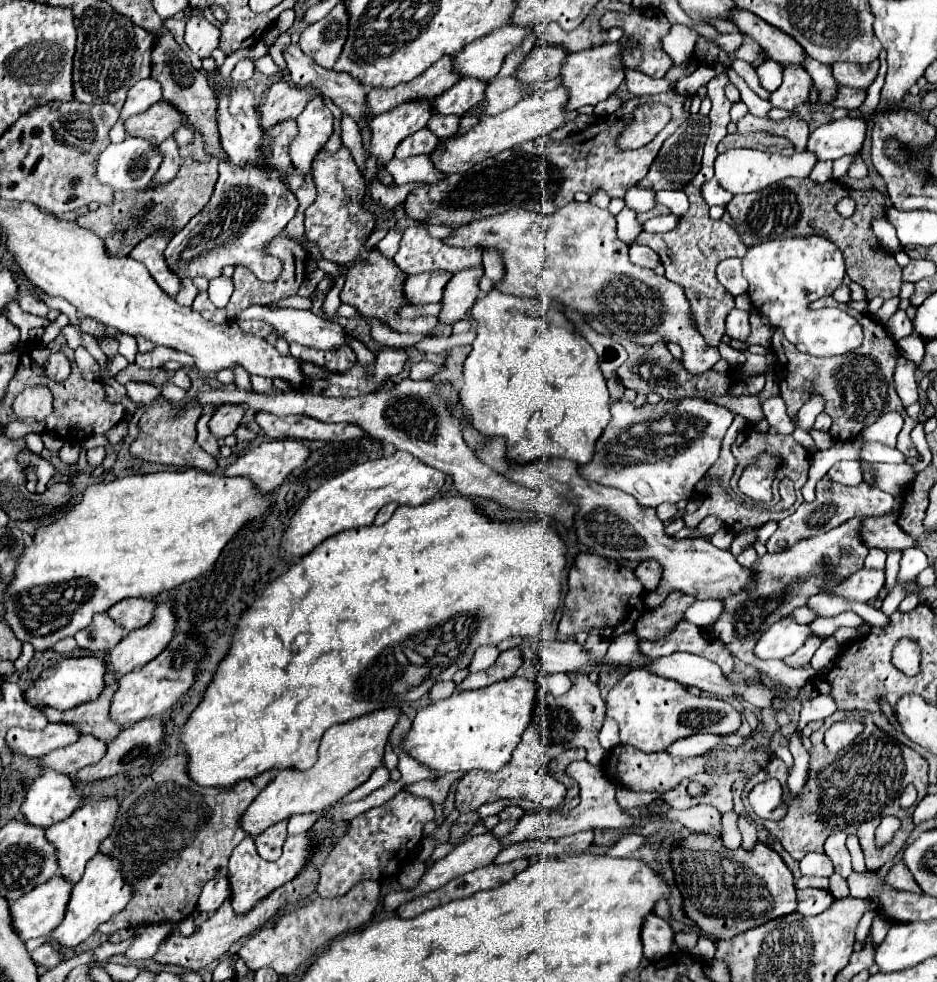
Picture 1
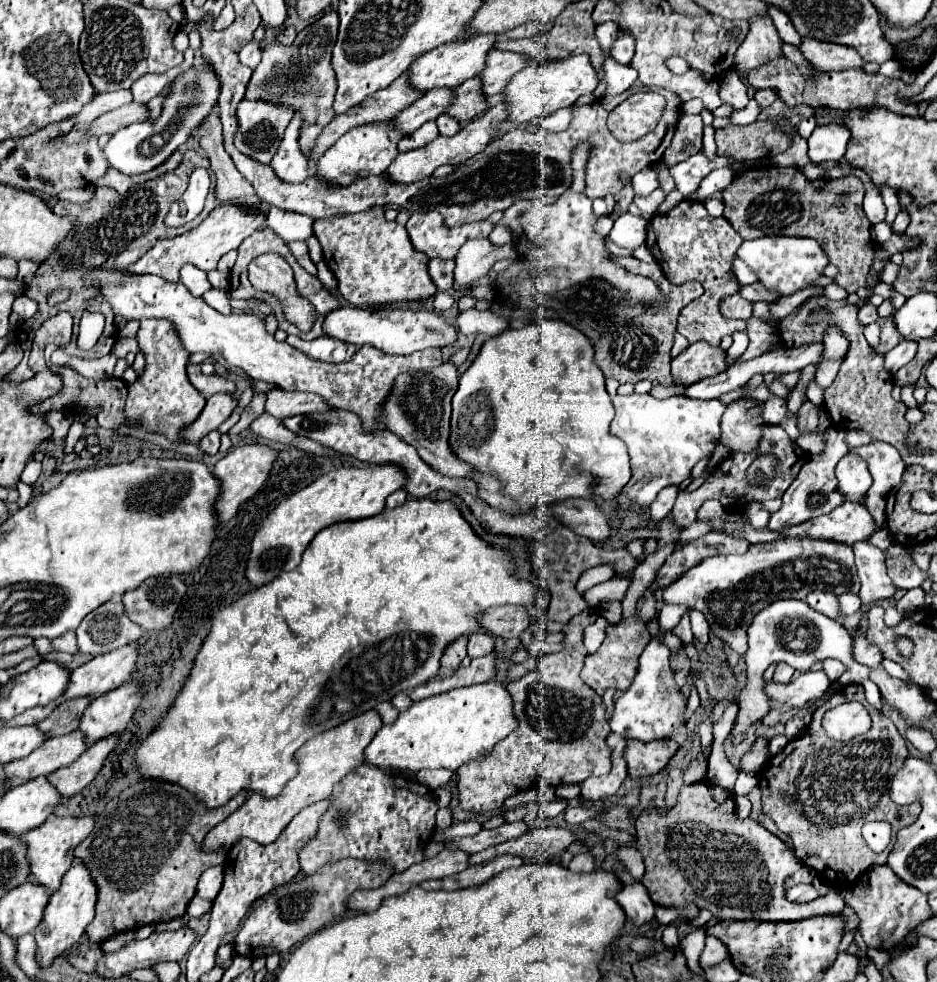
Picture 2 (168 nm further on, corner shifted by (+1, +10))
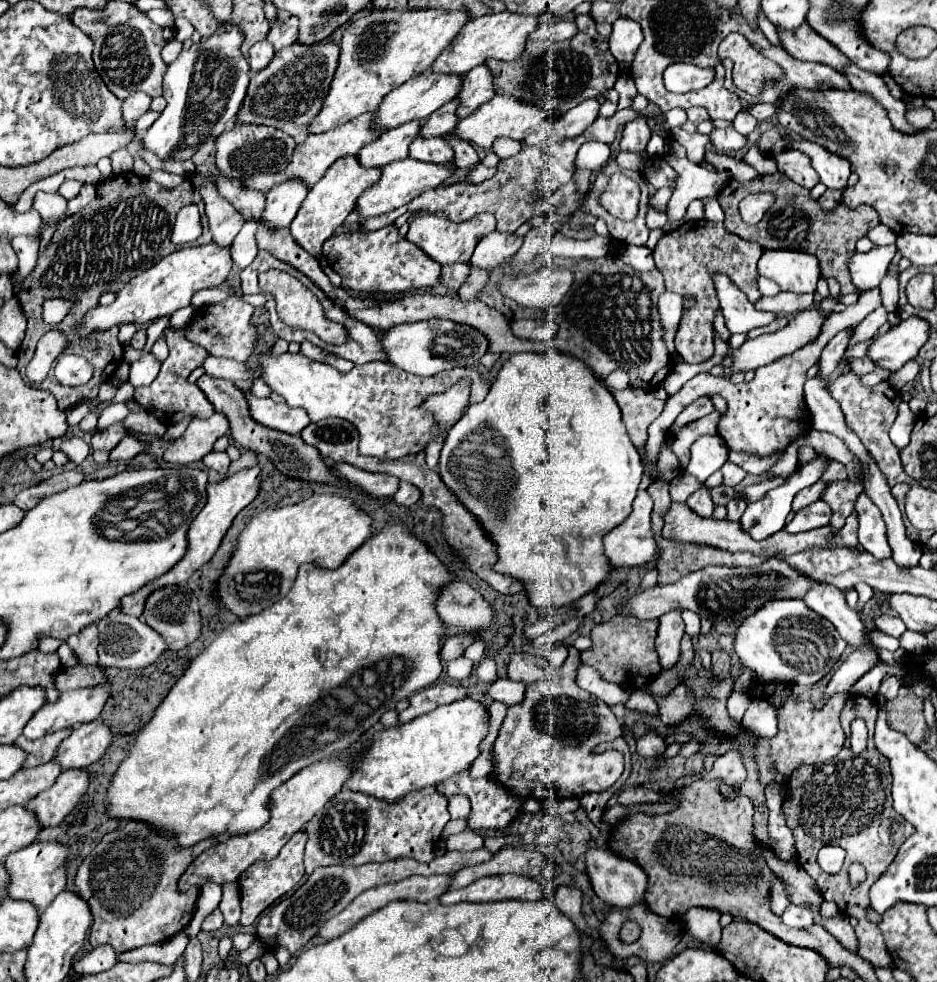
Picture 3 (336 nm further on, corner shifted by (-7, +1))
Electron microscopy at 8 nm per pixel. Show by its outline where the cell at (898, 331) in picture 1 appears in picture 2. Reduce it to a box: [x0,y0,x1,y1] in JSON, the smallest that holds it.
[872,317,900,355]

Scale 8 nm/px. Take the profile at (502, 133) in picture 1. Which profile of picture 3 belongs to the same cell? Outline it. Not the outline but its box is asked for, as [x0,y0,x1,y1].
[358,160,456,216]

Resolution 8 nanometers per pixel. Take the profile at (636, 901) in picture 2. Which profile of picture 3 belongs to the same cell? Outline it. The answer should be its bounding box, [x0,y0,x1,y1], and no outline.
[586,842,648,910]

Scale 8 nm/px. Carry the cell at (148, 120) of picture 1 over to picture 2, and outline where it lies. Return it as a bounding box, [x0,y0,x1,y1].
[88,103,148,137]

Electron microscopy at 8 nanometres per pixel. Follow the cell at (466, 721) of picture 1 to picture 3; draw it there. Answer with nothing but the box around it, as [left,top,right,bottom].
[346,698,490,802]

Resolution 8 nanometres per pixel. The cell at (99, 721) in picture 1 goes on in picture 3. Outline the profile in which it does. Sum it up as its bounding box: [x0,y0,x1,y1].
[16,730,72,768]

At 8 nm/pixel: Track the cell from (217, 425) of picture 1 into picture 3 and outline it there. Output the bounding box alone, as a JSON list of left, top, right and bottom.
[164,412,230,464]

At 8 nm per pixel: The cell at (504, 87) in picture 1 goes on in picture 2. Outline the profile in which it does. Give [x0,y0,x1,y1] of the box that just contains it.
[444,77,486,121]

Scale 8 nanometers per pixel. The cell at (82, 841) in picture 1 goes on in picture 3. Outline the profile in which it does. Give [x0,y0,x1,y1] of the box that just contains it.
[4,842,70,912]

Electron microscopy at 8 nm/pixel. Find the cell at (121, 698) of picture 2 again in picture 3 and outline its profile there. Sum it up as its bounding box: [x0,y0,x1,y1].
[54,718,114,770]

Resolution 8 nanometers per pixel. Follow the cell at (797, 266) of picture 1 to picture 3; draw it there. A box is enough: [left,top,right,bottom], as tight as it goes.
[758,250,820,292]

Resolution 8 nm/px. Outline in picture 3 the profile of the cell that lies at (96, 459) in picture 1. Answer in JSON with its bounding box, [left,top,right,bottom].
[90,424,124,452]

